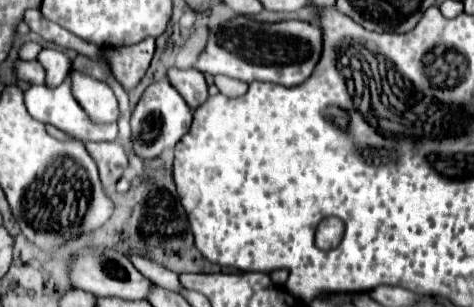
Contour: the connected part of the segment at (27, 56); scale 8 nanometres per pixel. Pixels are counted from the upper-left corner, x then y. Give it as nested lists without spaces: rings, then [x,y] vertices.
[[[27,42],[27,44],[21,48],[19,56],[21,56],[23,60],[37,60],[37,56],[39,56],[39,52],[41,52],[41,50],[43,50],[43,48],[41,48],[41,44]]]

